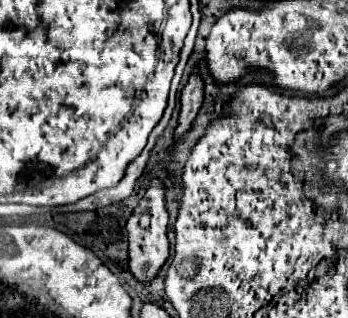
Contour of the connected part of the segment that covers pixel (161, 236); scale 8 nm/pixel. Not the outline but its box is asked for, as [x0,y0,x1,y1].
[127,181,169,283]

